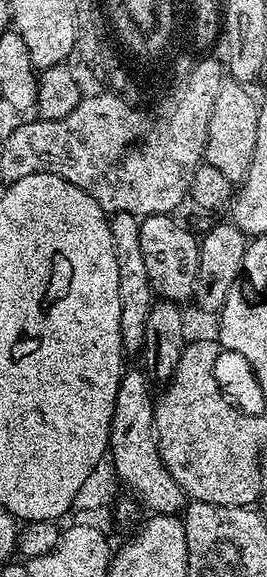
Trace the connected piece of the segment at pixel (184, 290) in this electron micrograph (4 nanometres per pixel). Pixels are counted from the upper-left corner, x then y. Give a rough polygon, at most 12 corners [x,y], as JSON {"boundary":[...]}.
{"boundary":[[167,213],[140,218],[152,292],[193,296],[200,242]]}

